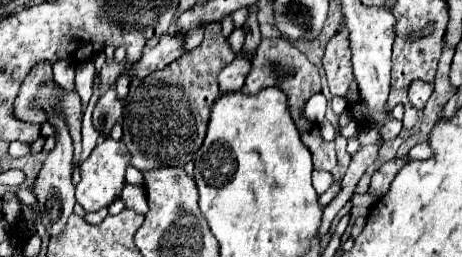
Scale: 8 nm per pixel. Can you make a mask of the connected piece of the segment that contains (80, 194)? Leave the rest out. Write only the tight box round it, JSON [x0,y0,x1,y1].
[77,136,131,212]

